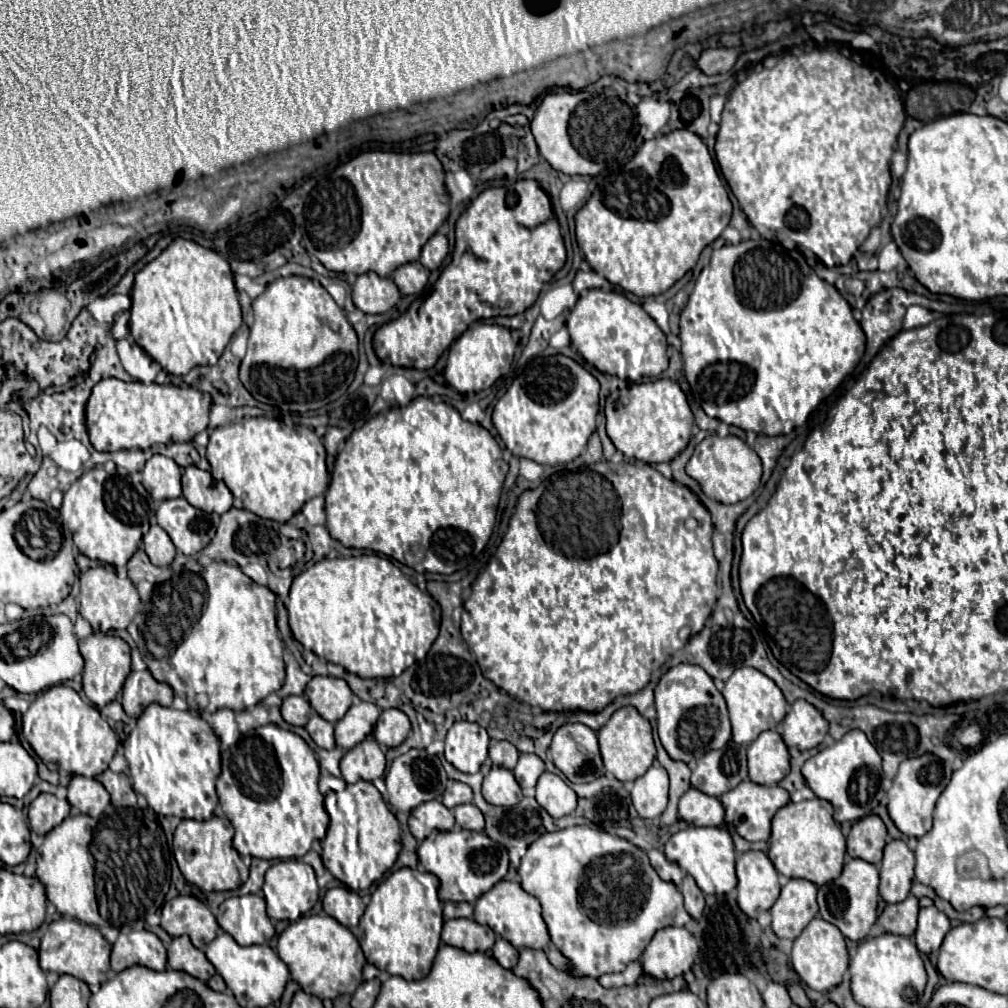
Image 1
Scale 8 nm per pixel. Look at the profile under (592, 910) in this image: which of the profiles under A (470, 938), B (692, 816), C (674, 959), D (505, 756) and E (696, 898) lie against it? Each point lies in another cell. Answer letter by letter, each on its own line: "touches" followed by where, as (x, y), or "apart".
A: apart
B: apart
C: touches (656, 932)
D: apart
E: touches (683, 902)

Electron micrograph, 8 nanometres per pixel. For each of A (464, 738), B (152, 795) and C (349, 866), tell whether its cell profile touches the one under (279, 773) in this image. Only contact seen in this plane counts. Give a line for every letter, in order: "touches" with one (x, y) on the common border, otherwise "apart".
A: apart
B: touches (216, 780)
C: touches (328, 817)

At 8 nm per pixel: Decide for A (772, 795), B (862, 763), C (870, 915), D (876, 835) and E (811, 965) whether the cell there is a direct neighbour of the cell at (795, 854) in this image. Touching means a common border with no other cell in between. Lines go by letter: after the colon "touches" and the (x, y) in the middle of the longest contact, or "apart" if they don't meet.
A: touches (772, 819)
B: touches (832, 807)
C: touches (837, 877)
D: touches (845, 846)
E: apart

